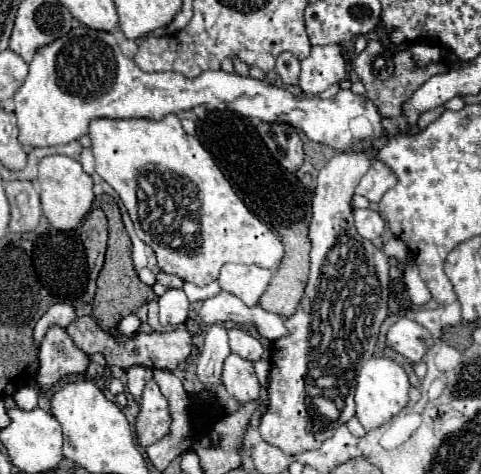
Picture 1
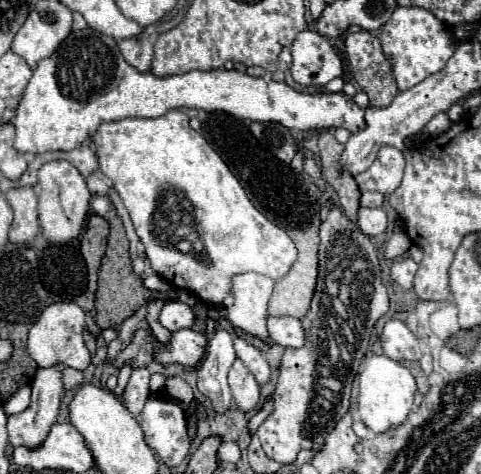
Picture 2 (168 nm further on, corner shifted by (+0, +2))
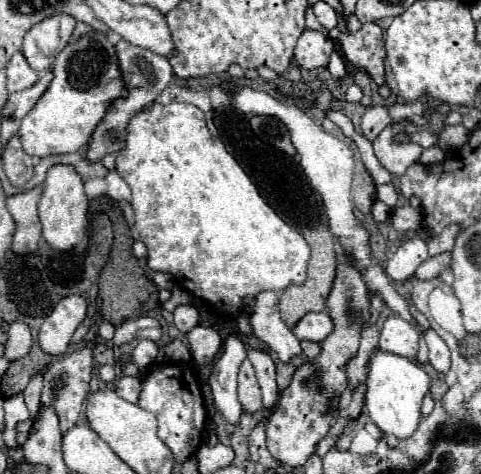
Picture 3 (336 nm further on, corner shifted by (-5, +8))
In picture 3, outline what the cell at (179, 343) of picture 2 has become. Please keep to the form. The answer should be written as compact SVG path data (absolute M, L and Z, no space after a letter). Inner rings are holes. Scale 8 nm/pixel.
M207 326L193 328L187 334L187 338L189 338L191 354L197 364L209 364L211 360L215 360L223 343L221 336L213 328L207 328Z

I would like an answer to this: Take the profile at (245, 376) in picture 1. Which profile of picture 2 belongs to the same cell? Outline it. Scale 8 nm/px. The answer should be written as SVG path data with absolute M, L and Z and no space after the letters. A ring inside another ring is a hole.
M236 360L228 372L228 382L230 382L230 392L236 402L236 406L244 412L256 408L260 400L260 386L250 374L250 370L244 366L242 360Z

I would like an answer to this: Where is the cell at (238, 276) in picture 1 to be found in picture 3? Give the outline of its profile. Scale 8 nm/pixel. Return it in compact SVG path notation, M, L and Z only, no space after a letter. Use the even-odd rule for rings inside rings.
M261 292L253 306L251 326L253 334L275 350L281 362L291 362L291 358L299 356L303 350L291 328L281 320L277 304L279 296L275 292Z

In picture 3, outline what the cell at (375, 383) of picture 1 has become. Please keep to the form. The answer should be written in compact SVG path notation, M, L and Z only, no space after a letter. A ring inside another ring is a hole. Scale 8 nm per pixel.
M381 350L373 354L367 376L367 410L369 418L385 432L383 436L388 437L390 433L387 432L391 432L397 438L409 438L417 430L421 420L421 402L429 392L429 382L427 372L413 360Z

